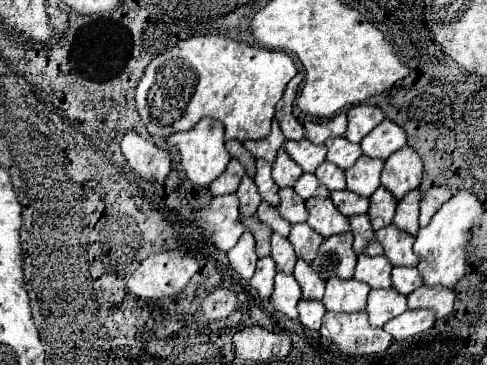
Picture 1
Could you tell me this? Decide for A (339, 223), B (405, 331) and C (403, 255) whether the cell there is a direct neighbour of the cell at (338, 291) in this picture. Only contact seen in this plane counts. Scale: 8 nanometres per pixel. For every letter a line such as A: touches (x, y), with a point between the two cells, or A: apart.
A: apart
B: apart
C: apart

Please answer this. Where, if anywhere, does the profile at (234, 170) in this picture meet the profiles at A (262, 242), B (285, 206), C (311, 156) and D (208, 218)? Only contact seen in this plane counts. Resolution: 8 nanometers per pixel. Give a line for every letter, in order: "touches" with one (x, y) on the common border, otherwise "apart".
A: apart
B: apart
C: apart
D: touches (223, 194)

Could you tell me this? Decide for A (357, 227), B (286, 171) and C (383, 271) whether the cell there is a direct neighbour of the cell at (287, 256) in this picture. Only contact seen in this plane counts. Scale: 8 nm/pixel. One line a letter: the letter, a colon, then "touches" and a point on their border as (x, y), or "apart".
A: apart
B: apart
C: apart

